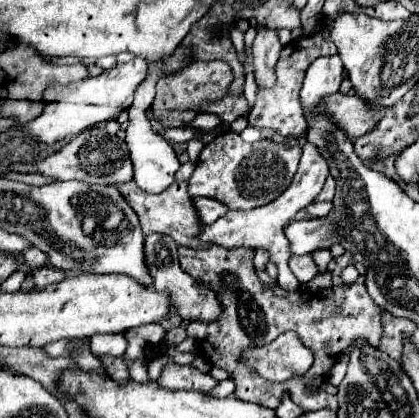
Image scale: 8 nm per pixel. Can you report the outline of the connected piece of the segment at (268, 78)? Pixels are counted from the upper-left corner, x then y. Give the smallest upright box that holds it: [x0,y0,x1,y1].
[253,30,281,88]

